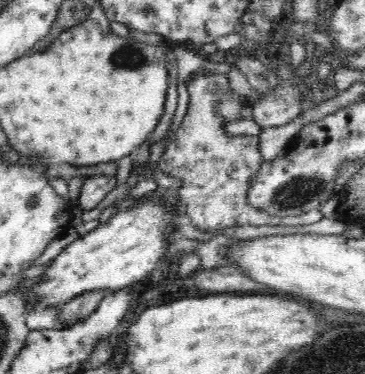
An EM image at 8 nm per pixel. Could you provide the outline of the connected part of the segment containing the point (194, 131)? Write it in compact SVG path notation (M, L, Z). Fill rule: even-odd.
M199 72L188 79L189 103L186 114L157 166L158 170L182 182L178 197L186 204L186 214L191 218L191 223L202 232L210 232L223 230L228 225L263 226L280 223L296 226L318 222L323 217L319 209L296 217L276 219L248 205L246 192L250 180L255 178L264 159L257 138L230 135L224 130L227 123L216 112L216 107L220 97L229 93L230 89L227 75Z

